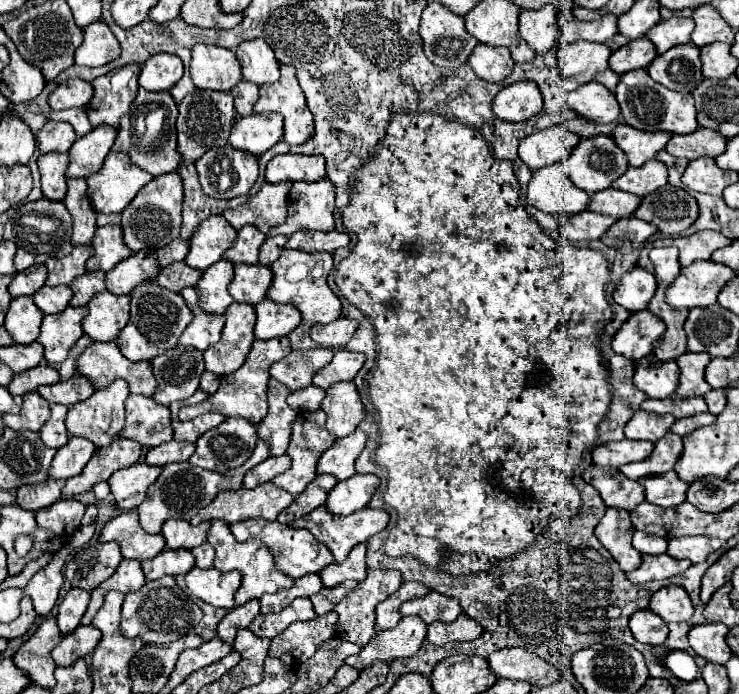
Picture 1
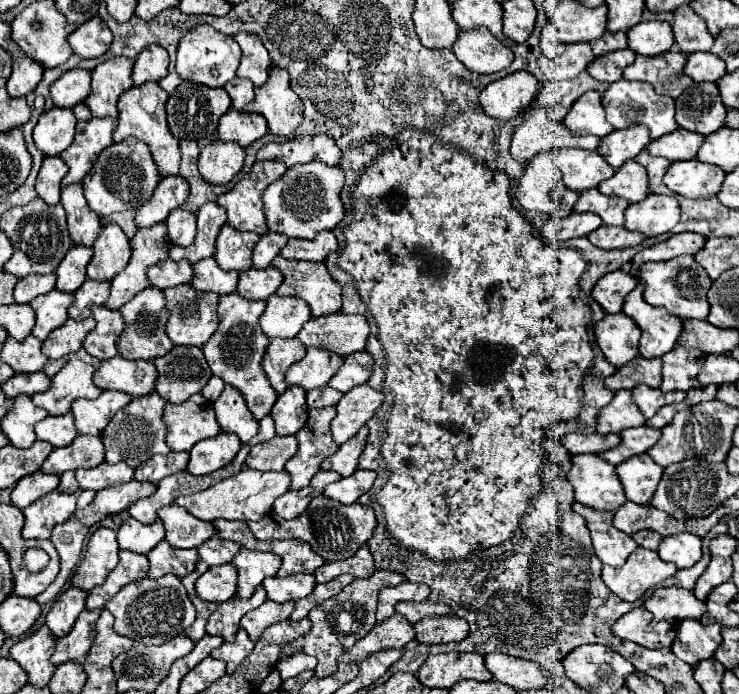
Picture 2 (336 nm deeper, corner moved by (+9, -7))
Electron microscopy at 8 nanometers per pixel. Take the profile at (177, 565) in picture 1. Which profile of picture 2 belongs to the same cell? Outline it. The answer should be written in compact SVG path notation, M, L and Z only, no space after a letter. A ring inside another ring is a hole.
M159 542L149 554L149 578L159 578L163 574L175 574L179 578L185 578L187 574L191 574L197 566L197 550L189 548L189 550L179 550L173 548L169 542Z

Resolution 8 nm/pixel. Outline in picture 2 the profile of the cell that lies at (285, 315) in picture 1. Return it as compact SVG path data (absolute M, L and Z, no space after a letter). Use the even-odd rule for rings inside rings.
M271 296L259 322L269 338L295 338L307 320L311 320L307 302L301 298Z

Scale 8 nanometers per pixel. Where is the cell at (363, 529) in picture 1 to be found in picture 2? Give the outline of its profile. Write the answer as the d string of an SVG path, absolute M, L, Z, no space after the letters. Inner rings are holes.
M317 496L307 506L307 510L301 516L297 516L295 520L279 520L271 512L271 514L263 516L259 522L249 522L249 524L251 524L251 532L259 540L269 542L269 540L297 538L297 540L307 542L311 546L311 550L317 552L319 556L323 556L327 562L337 562L337 560L351 558L363 544L367 544L371 540L371 536L377 528L377 518L375 518L371 506L363 506L359 502L345 506L337 500Z

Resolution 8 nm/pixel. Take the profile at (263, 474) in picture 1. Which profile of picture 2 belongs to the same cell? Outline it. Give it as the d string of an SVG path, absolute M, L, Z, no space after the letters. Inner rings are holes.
M275 436L269 442L257 444L251 448L245 466L255 468L255 470L283 470L285 462L297 452L297 438L283 438Z

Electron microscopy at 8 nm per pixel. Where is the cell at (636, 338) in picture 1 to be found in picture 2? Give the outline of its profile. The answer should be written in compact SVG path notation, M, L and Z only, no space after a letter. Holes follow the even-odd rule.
M623 312L605 314L605 318L595 324L595 336L607 362L617 368L631 362L639 354L637 344L641 338L641 330Z

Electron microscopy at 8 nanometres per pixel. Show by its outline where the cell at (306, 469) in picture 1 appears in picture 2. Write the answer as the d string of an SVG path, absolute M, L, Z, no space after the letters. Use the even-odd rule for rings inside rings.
M315 408L309 410L309 418L299 430L299 450L297 454L285 464L285 470L291 474L291 490L305 488L311 478L317 474L321 462L335 454L339 448L329 432L329 424L335 416L335 408Z

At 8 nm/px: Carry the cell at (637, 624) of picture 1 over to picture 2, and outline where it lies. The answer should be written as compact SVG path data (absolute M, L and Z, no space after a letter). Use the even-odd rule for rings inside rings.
M641 606L633 608L631 612L623 614L615 624L613 624L613 634L635 642L645 648L669 648L673 638L675 638L675 626L663 620L653 620L653 616Z

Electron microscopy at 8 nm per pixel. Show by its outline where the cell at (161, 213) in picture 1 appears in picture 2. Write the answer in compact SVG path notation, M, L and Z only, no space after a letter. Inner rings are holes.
M181 176L161 178L151 200L137 210L135 226L151 228L159 222L165 222L169 212L183 206L187 196L189 196L189 184Z

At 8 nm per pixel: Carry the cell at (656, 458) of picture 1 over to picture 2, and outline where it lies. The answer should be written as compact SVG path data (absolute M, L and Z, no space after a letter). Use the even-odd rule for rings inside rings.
M639 426L639 428L631 428L631 430L623 430L621 438L623 442L615 448L615 450L607 450L601 454L603 460L607 460L609 464L617 466L633 456L639 456L643 452L647 452L651 446L655 446L655 442L659 440L661 430L655 428L647 428L647 426Z

